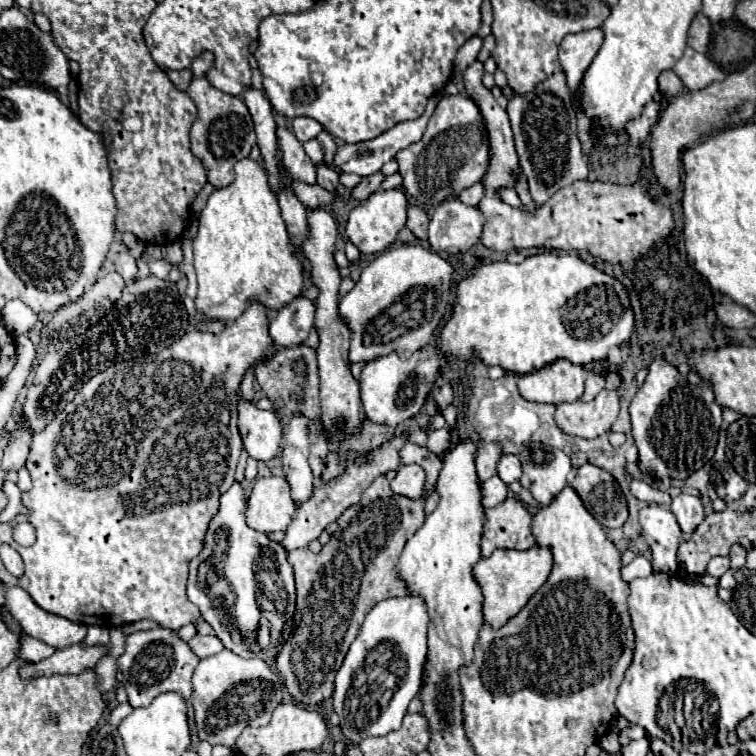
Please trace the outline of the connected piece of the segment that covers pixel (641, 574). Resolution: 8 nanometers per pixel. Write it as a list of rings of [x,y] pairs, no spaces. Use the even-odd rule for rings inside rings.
[[[637,556],[631,564],[627,564],[627,566],[621,568],[621,576],[623,576],[625,582],[631,582],[633,578],[645,578],[651,572],[653,572],[651,562],[647,558],[643,558],[643,556]]]

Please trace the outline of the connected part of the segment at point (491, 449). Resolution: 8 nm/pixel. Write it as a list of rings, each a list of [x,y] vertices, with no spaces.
[[[479,444],[477,458],[475,458],[479,482],[485,482],[485,480],[489,480],[491,476],[497,474],[495,466],[497,466],[499,458],[501,458],[501,452],[499,452],[497,444]]]

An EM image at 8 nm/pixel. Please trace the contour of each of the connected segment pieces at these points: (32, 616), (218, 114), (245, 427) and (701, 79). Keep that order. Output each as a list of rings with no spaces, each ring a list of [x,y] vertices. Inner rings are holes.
[[[21,586],[5,588],[5,608],[21,624],[25,634],[53,646],[55,650],[81,644],[87,636],[85,624],[77,624],[41,610]]]
[[[205,76],[193,78],[187,94],[197,106],[197,118],[191,128],[191,152],[205,166],[209,184],[213,184],[215,188],[225,188],[235,180],[233,174],[235,162],[247,158],[251,148],[255,146],[255,132],[253,132],[253,122],[247,112],[247,106],[237,96],[229,96],[213,88],[205,80]]]
[[[239,398],[239,434],[243,448],[255,460],[271,460],[279,452],[281,422],[271,410],[259,410],[255,404]]]
[[[693,48],[685,50],[683,58],[673,66],[673,72],[681,78],[687,90],[703,90],[713,82],[725,80],[723,70],[717,64],[711,64],[705,54],[695,52]]]

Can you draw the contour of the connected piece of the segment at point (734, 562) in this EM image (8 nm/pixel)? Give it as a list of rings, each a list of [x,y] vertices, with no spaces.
[[[733,544],[731,554],[729,554],[731,568],[741,568],[745,564],[745,556],[747,556],[747,550],[741,544]]]

